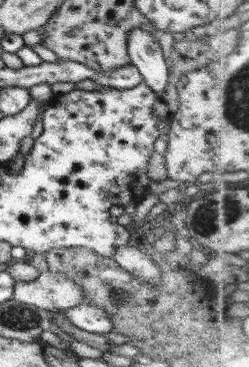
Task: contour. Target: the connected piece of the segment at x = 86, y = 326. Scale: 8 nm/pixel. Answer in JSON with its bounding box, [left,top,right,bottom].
[63,304,112,334]

